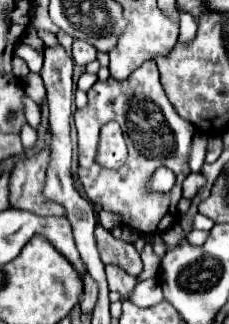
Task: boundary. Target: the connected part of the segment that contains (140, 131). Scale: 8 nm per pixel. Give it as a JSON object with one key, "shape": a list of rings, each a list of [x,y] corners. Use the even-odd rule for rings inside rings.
{"shape":[[[147,62],[139,66],[127,80],[105,80],[95,82],[87,92],[89,104],[75,112],[75,128],[77,128],[77,154],[79,154],[79,170],[77,176],[93,204],[99,204],[103,210],[113,212],[121,218],[121,224],[143,232],[143,234],[159,234],[171,228],[177,220],[177,202],[181,200],[181,184],[191,174],[189,154],[193,144],[195,128],[181,118],[173,104],[169,102],[161,82],[155,62]],[[117,120],[125,142],[129,148],[127,162],[119,170],[101,168],[95,162],[99,130],[103,124]],[[157,168],[169,168],[175,174],[175,186],[169,192],[149,192],[147,184]]]}

